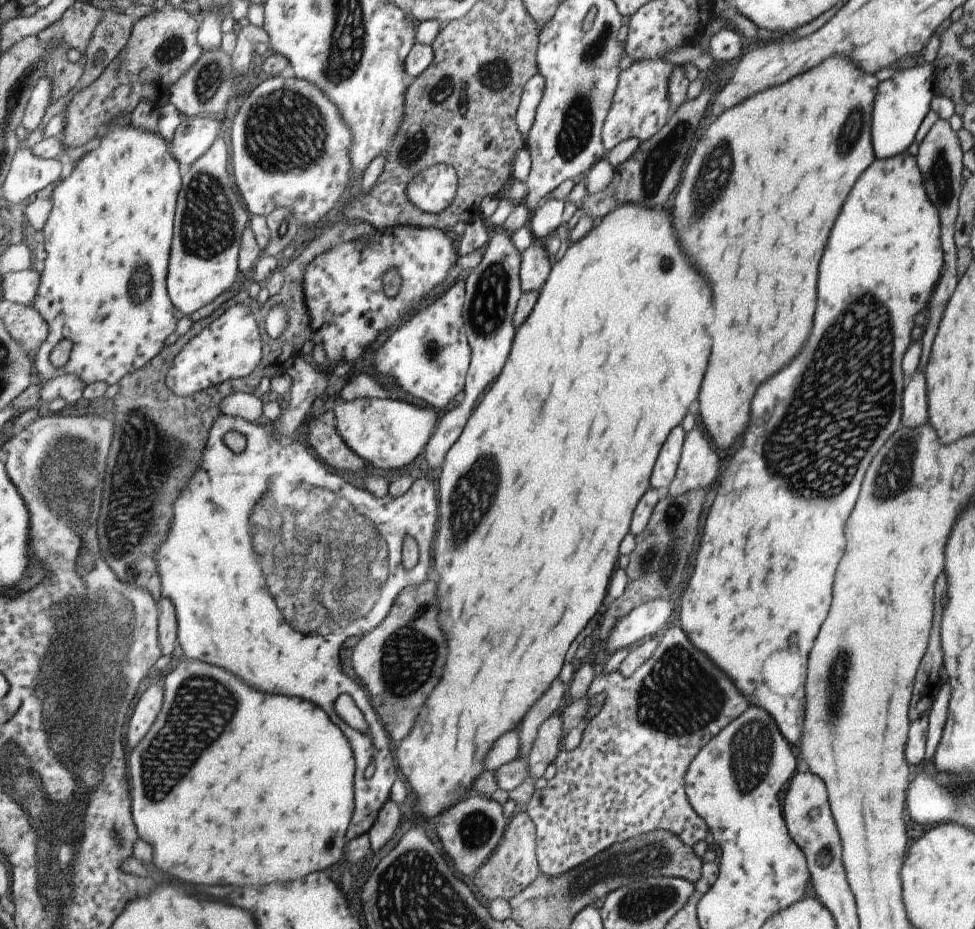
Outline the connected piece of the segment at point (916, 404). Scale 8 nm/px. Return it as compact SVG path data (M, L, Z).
M916 370L902 396L902 422L906 426L920 426L928 423L928 407L925 372Z

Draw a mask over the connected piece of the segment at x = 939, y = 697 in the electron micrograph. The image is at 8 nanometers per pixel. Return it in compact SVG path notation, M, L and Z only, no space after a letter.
M948 683L941 685L941 690L936 694L936 700L928 714L928 730L926 734L926 752L924 759L929 762L941 740L942 732L947 720L950 700L950 686Z

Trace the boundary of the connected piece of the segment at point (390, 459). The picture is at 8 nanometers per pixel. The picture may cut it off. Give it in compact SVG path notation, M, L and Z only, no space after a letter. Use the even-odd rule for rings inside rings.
M358 398L342 402L333 410L338 434L368 465L378 470L398 470L420 455L434 432L437 412L432 408L392 398Z

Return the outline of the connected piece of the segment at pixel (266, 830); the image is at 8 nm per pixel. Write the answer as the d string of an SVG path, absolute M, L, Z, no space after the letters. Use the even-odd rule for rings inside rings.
M183 659L165 677L164 706L154 726L148 730L144 740L134 748L132 760L128 758L128 772L132 780L131 814L139 837L153 848L154 865L182 882L202 884L202 886L208 884L258 886L272 882L290 882L308 876L310 872L334 866L342 858L347 842L344 838L354 812L354 772L356 772L352 746L337 723L320 706L312 702L282 694L264 694L242 682L232 672L212 664Z

